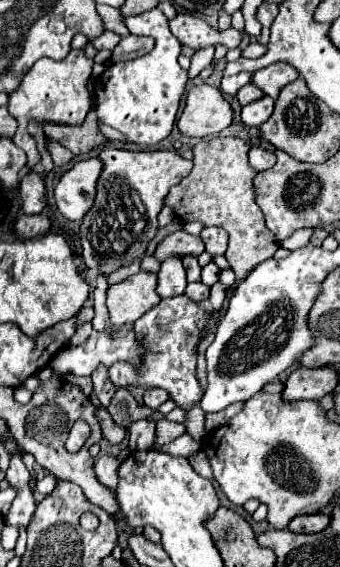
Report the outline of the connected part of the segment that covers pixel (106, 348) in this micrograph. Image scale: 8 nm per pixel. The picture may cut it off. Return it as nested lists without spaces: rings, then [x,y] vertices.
[[[113,327],[113,335],[109,335],[107,331],[99,333],[99,331],[93,331],[91,337],[77,345],[77,347],[71,347],[71,349],[63,349],[55,359],[53,359],[53,371],[61,377],[65,375],[75,375],[75,377],[89,377],[97,365],[107,365],[111,367],[115,361],[129,361],[129,363],[137,363],[141,359],[141,353],[143,353],[143,347],[135,341],[135,333],[133,331],[125,331],[127,327],[121,327],[121,329],[115,329]]]

